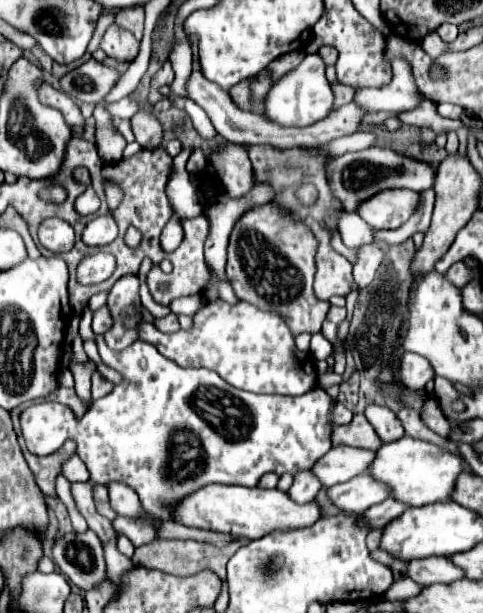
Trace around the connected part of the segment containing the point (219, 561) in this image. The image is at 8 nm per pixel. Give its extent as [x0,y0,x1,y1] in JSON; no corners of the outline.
[132,538,241,580]

